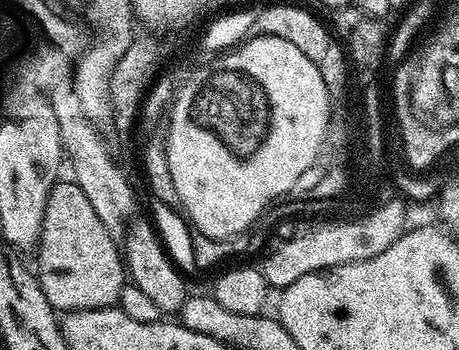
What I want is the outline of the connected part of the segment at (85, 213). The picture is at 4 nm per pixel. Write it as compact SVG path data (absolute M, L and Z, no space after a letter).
M58 182L48 195L46 212L42 218L40 243L34 249L34 271L42 286L42 294L46 294L46 302L61 313L77 312L78 310L94 310L95 308L111 308L120 299L120 291L126 283L125 263L117 241L102 226L101 219L94 214L89 199L74 182Z

